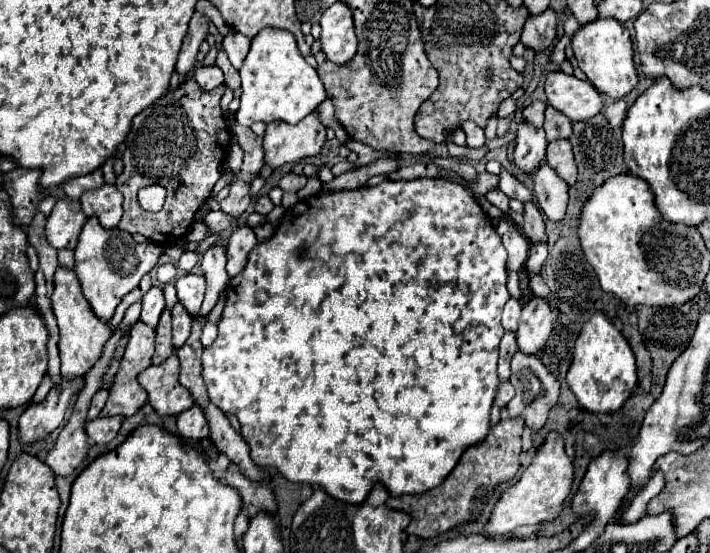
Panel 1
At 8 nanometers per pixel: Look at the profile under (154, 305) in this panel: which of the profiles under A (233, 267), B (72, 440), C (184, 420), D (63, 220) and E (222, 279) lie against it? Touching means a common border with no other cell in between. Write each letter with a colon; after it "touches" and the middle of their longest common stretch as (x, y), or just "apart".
A: apart
B: touches (140, 309)
C: apart
D: apart
E: apart

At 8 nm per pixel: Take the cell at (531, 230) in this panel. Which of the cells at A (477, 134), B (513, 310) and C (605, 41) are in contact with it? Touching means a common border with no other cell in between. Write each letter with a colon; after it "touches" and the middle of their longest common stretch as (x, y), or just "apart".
A: apart
B: apart
C: apart

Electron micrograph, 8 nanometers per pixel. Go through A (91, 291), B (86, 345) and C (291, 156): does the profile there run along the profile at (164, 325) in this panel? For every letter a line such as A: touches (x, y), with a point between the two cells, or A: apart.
A: apart
B: apart
C: apart

